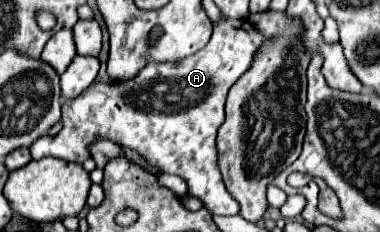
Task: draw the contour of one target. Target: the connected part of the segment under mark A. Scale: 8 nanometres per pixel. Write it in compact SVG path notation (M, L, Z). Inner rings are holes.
M222 16L214 22L212 38L204 50L180 62L148 64L128 82L94 82L78 98L66 100L62 106L62 130L56 136L40 136L40 140L30 146L32 158L40 160L44 156L54 156L82 164L90 158L88 144L94 138L110 138L138 150L150 166L182 176L188 182L190 194L204 200L204 206L212 214L238 214L240 204L226 190L216 164L214 138L224 122L228 88L248 70L262 40L264 38L260 38L248 20Z

